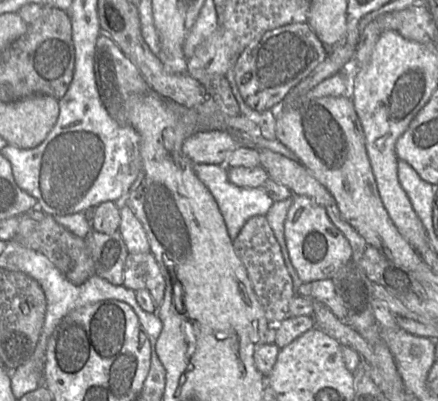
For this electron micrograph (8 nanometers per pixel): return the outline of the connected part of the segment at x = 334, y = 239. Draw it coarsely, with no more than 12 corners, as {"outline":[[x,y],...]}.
{"outline":[[293,195],[284,236],[299,283],[331,279],[351,246],[313,198]]}

